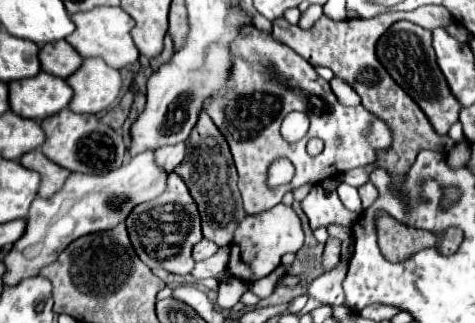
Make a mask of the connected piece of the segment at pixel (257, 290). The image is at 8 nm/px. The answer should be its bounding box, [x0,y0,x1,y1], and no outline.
[249,265,285,300]

